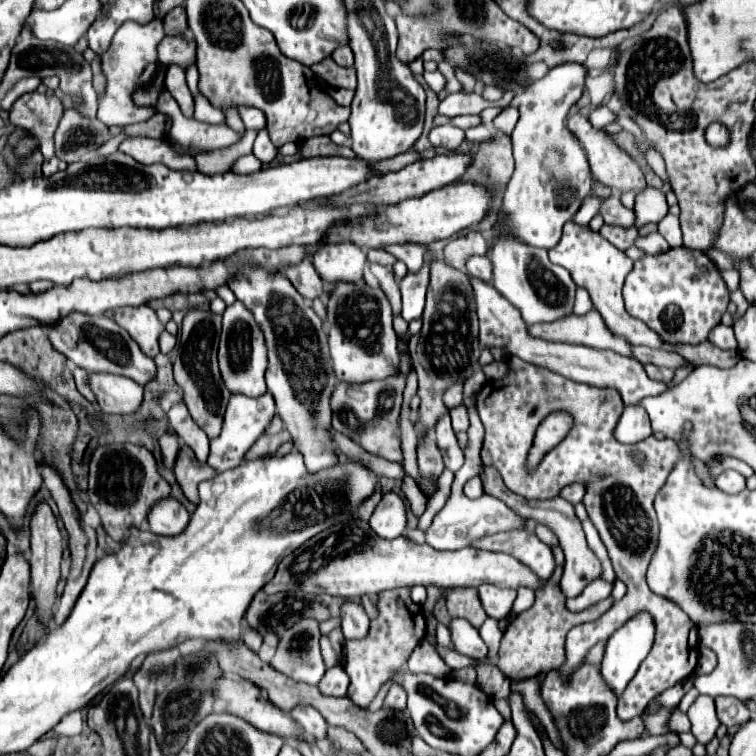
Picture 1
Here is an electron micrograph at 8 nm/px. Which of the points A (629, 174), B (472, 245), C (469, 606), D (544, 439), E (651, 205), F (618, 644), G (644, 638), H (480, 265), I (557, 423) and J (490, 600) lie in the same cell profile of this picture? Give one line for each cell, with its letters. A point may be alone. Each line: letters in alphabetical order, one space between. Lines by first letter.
A
B
C
D I
E
F G
H
J

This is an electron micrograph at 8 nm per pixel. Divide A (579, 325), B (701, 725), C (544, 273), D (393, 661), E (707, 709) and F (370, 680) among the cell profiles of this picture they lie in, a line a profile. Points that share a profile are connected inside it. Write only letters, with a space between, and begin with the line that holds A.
A
B E
C
D F

